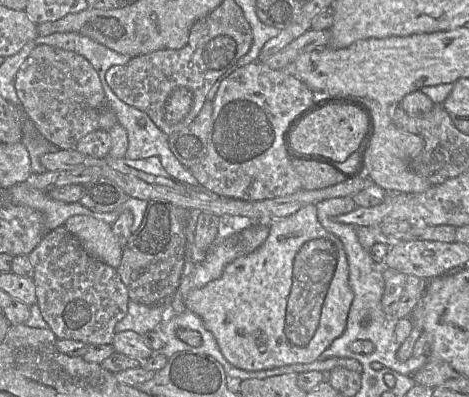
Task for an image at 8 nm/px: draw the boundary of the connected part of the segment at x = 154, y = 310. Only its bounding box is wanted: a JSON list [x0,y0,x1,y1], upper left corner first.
[115,300,168,335]

